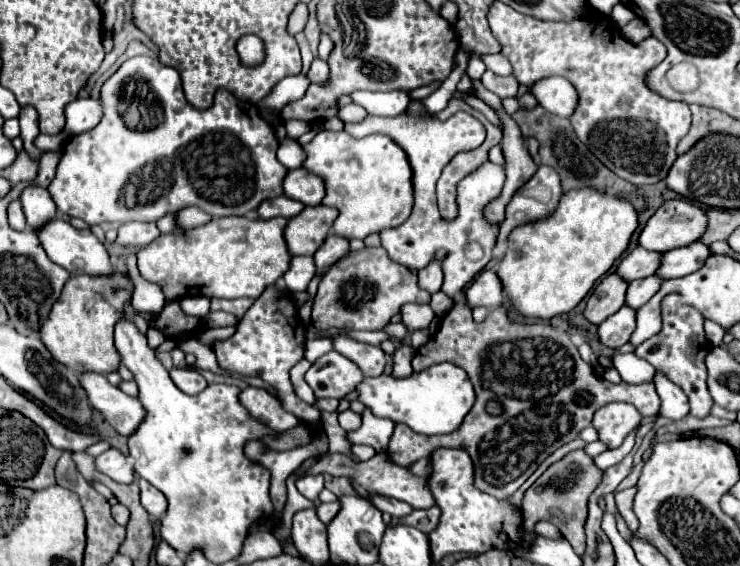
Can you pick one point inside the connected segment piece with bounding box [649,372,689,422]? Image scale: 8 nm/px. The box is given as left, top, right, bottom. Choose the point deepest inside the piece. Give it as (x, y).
(674, 406)

